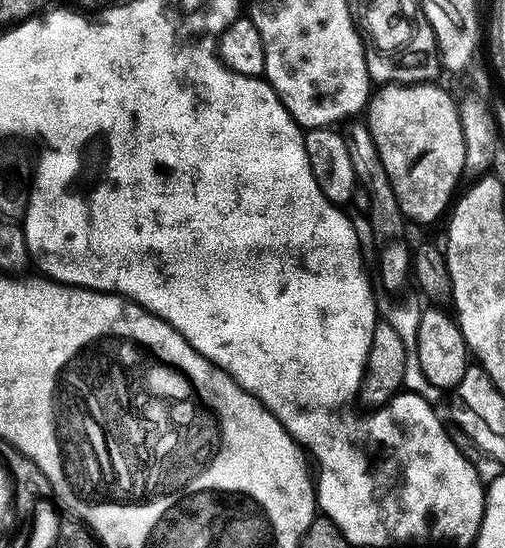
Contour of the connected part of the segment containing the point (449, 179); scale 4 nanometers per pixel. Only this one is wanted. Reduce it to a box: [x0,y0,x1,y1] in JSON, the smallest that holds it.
[367,84,466,223]

